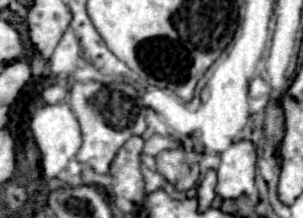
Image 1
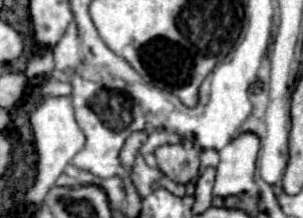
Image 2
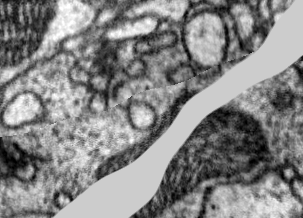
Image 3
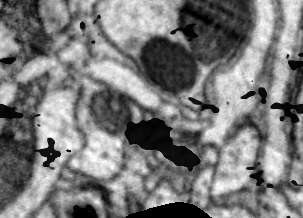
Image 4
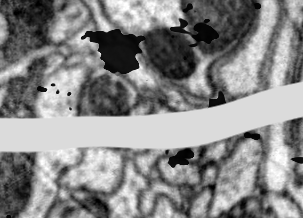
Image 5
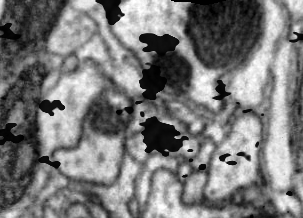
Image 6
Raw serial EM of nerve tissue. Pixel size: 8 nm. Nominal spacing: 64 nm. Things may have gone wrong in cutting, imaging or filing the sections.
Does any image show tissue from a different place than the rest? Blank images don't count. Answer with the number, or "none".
3

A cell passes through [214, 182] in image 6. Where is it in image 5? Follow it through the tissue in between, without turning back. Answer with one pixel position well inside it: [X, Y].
[237, 183]

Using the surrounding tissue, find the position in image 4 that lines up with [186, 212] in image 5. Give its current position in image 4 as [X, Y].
[185, 187]

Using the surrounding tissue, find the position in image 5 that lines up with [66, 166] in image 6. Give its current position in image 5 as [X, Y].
[67, 181]

